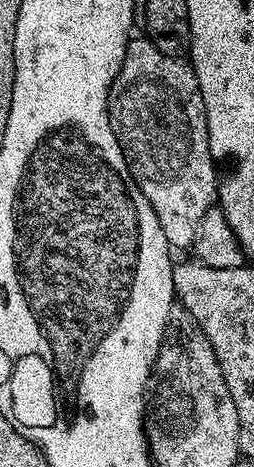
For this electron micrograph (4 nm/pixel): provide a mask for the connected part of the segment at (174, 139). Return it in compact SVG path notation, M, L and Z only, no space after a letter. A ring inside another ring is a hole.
M132 37L119 63L119 71L107 87L107 115L131 180L137 184L145 200L149 200L168 242L175 248L190 247L195 241L201 216L212 209L217 198L217 163L209 152L205 104L195 71L186 61L165 56L165 52L158 50L150 38Z

